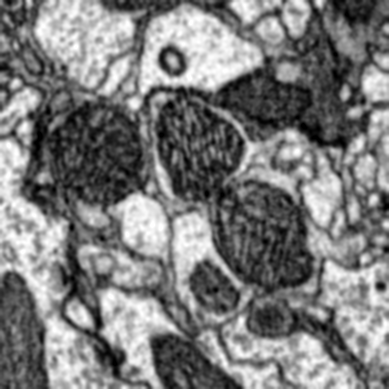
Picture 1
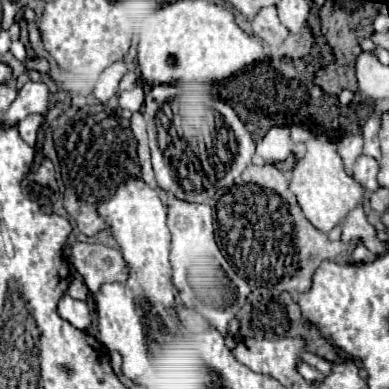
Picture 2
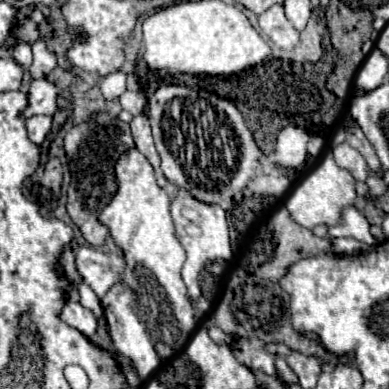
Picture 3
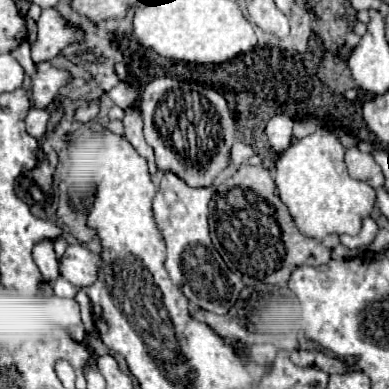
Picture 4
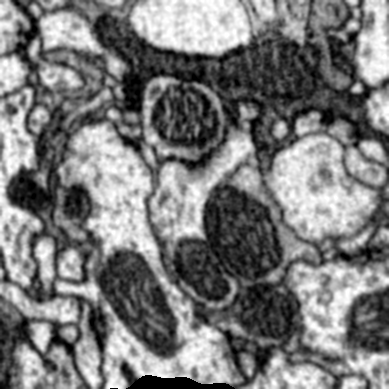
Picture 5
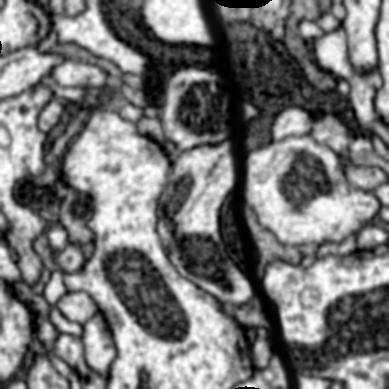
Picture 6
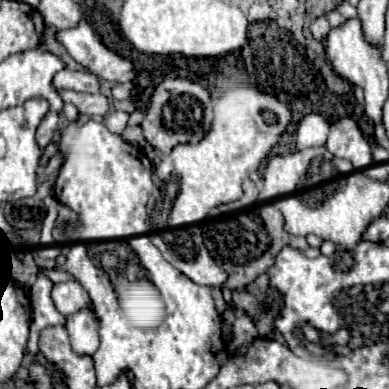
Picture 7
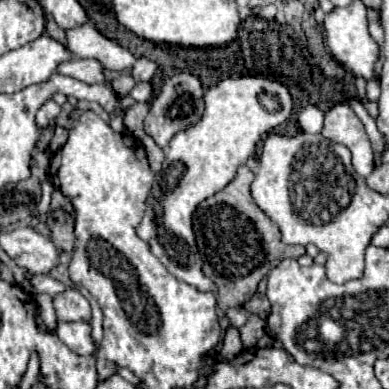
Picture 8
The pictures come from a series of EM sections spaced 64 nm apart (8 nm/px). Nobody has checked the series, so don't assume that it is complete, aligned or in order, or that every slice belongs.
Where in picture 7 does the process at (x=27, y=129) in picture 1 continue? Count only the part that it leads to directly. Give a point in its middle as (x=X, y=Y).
(x=45, y=135)

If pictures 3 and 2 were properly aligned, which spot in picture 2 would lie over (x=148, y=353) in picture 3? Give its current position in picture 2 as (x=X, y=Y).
(x=135, y=345)

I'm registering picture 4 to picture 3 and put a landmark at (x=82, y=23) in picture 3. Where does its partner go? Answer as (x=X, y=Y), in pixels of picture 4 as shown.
(x=77, y=20)

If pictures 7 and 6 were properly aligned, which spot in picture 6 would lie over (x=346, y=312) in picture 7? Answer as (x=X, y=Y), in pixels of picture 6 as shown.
(x=332, y=322)

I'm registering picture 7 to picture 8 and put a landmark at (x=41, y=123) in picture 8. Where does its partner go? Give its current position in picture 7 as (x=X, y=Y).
(x=44, y=138)

